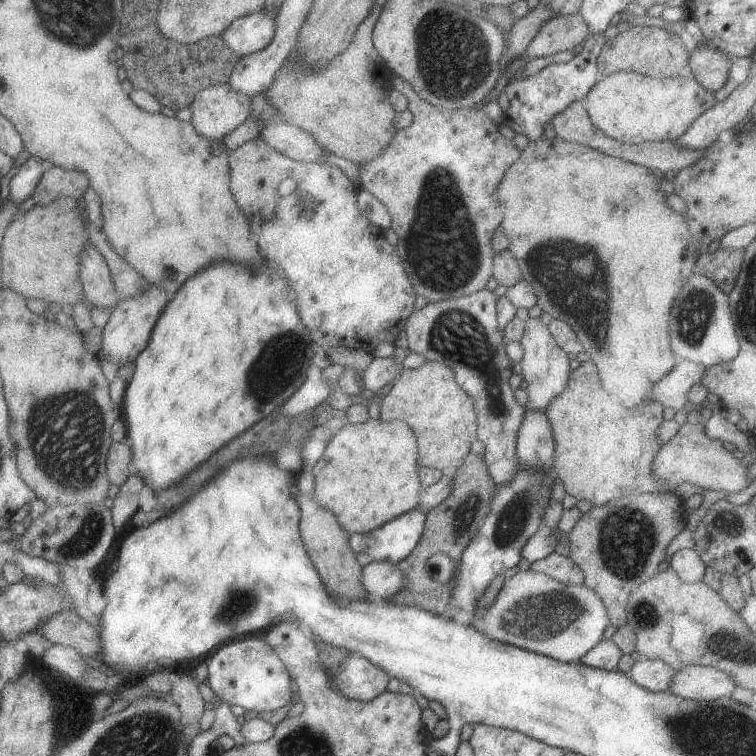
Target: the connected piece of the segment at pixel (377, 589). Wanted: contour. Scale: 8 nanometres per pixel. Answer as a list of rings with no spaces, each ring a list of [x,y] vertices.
[[[371,562],[363,567],[363,583],[369,598],[389,600],[407,586],[405,574],[396,563]]]

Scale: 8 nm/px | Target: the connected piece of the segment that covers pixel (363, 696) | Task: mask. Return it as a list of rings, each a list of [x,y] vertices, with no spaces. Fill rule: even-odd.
[[[364,655],[346,656],[338,668],[328,671],[330,682],[344,696],[352,700],[371,701],[386,688],[390,675]]]

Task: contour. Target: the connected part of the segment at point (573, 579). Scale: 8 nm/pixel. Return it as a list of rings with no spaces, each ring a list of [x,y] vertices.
[[[556,552],[542,560],[534,561],[530,568],[567,585],[578,586],[584,582],[582,569],[570,557],[564,557]]]

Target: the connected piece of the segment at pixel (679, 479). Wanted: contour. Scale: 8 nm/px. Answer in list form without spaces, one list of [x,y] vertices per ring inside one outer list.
[[[686,422],[672,440],[666,441],[658,449],[652,461],[652,472],[657,479],[665,481],[669,487],[690,483],[705,490],[723,490],[726,493],[740,492],[752,482],[748,468],[742,466],[733,453],[729,452],[722,441],[711,439],[705,431],[704,423],[693,425]]]

